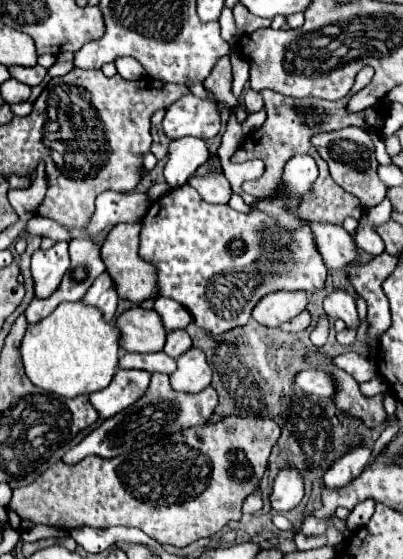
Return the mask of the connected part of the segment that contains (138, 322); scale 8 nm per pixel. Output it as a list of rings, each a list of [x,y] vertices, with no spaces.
[[[133,307],[117,317],[115,325],[121,329],[121,347],[127,353],[155,353],[165,345],[167,331],[153,309]]]

